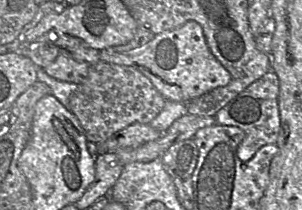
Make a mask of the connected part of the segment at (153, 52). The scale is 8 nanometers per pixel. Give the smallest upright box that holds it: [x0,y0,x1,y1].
[100,21,231,103]

